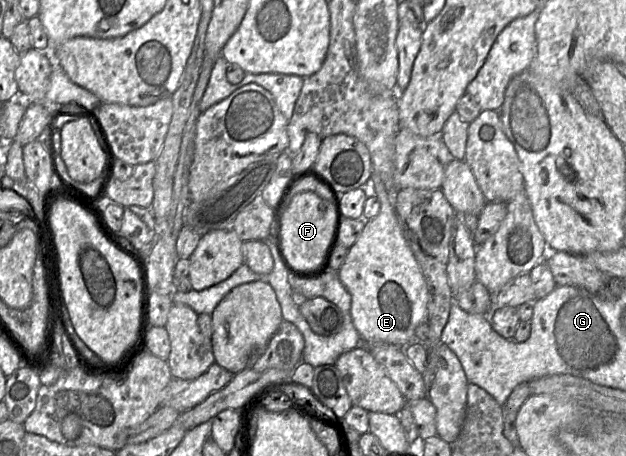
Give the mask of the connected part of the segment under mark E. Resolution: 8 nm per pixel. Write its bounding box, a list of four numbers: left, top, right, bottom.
[337,178,429,347]

